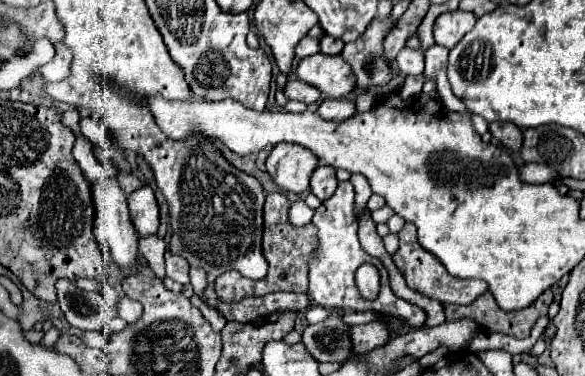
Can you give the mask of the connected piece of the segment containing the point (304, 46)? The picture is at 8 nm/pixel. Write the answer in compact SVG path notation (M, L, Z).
M304 37L304 39L296 45L296 57L298 57L298 59L304 59L304 57L308 57L308 55L318 53L318 51L320 51L318 41L320 41L320 39L310 39L310 37Z

